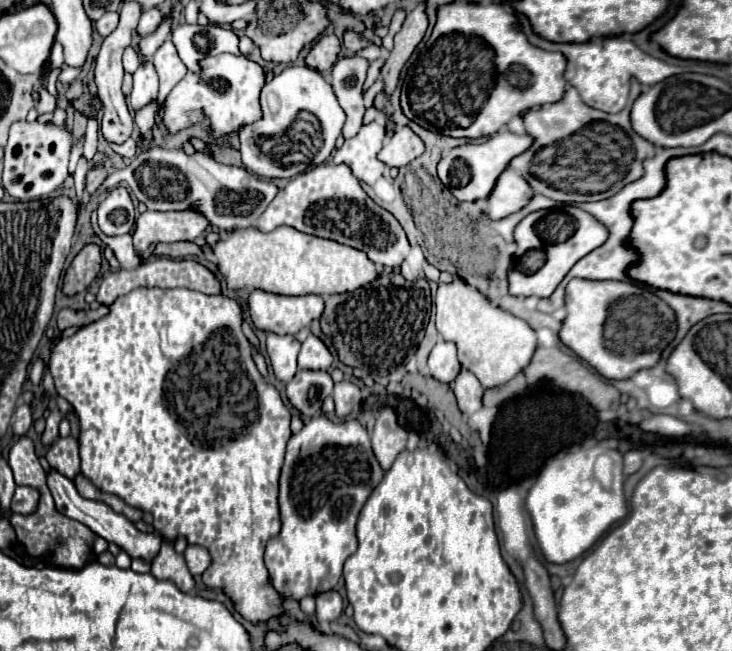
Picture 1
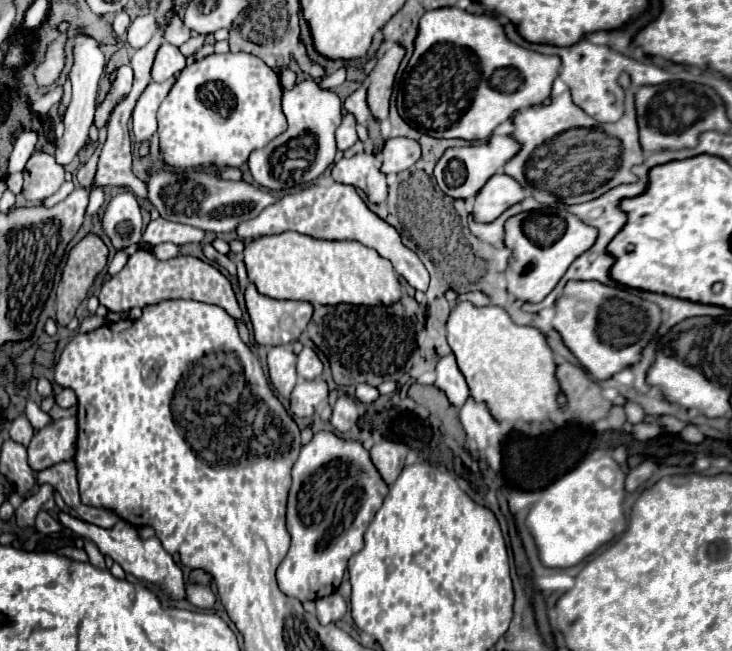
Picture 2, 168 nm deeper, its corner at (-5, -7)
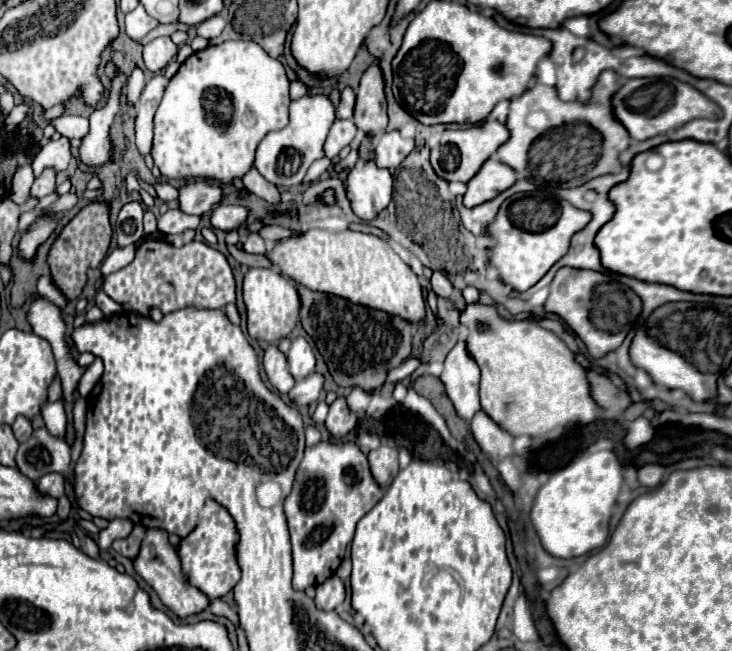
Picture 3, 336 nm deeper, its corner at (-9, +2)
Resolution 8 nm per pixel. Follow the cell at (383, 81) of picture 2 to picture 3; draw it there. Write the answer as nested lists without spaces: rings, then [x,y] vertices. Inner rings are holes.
[[[372,61],[372,65],[362,75],[356,99],[354,123],[360,131],[368,135],[376,135],[388,125],[386,113],[386,95],[384,95],[384,75],[380,69],[380,61]]]

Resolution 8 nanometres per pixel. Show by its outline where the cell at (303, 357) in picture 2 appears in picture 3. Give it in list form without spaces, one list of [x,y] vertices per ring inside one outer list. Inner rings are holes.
[[[298,337],[292,341],[292,347],[288,351],[288,365],[290,365],[290,373],[294,375],[294,379],[306,377],[308,373],[314,371],[316,365],[316,357],[312,347],[308,345],[308,341],[304,337]]]

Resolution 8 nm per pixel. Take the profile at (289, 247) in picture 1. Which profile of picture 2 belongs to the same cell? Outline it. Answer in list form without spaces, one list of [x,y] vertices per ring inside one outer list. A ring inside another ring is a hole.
[[[284,232],[278,236],[264,236],[252,240],[244,250],[244,262],[248,268],[248,278],[256,284],[260,294],[278,300],[306,300],[314,304],[354,304],[354,306],[390,306],[402,296],[402,286],[398,276],[394,278],[394,268],[386,258],[380,258],[376,250],[366,248],[352,240],[318,240],[312,236]]]

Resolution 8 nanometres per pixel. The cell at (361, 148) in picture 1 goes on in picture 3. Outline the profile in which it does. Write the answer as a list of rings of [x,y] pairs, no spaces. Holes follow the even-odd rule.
[[[358,161],[348,171],[348,199],[360,219],[374,219],[392,197],[394,179],[388,169],[380,169],[374,161]]]

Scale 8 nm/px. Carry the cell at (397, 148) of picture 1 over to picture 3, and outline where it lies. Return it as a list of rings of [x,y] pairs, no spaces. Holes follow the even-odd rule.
[[[400,131],[384,133],[376,145],[376,165],[386,169],[396,169],[414,149],[414,139],[406,139]]]

